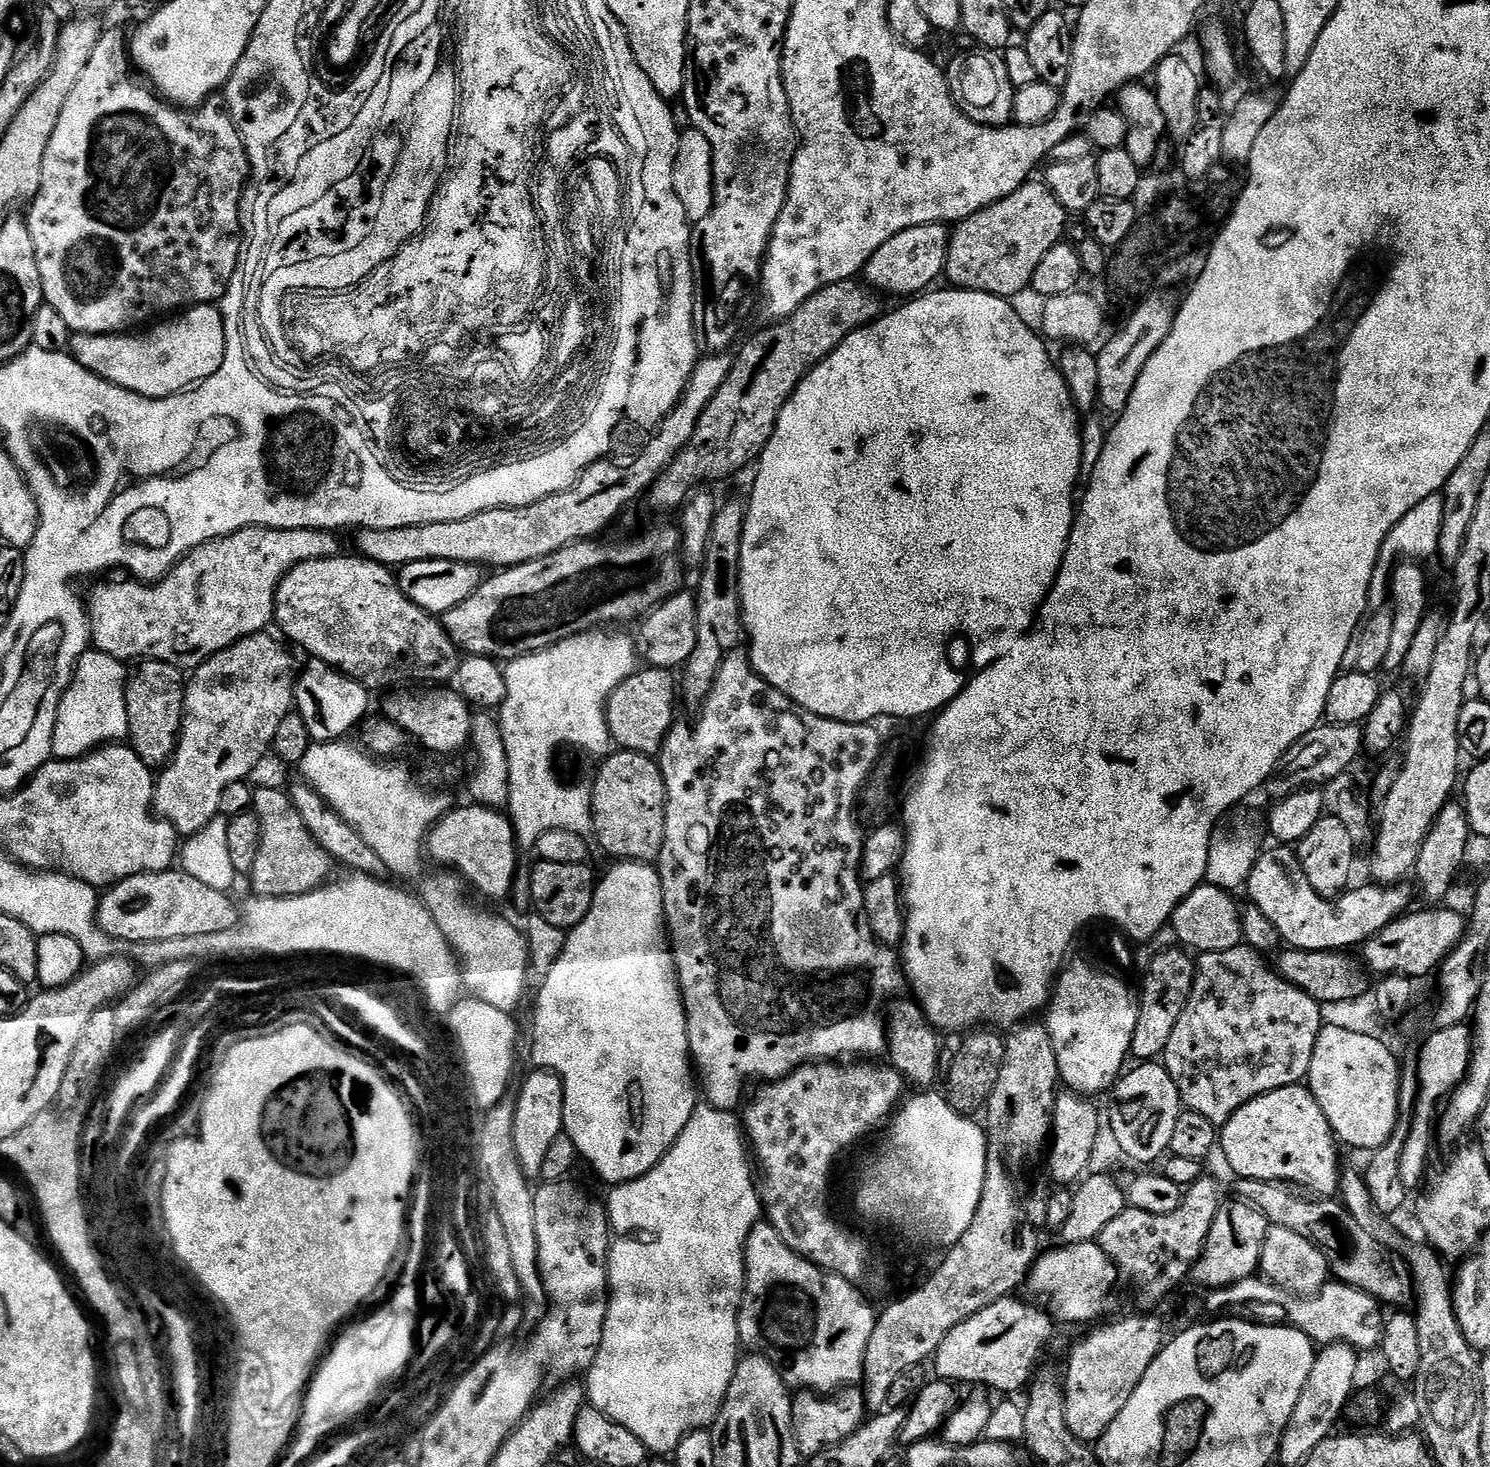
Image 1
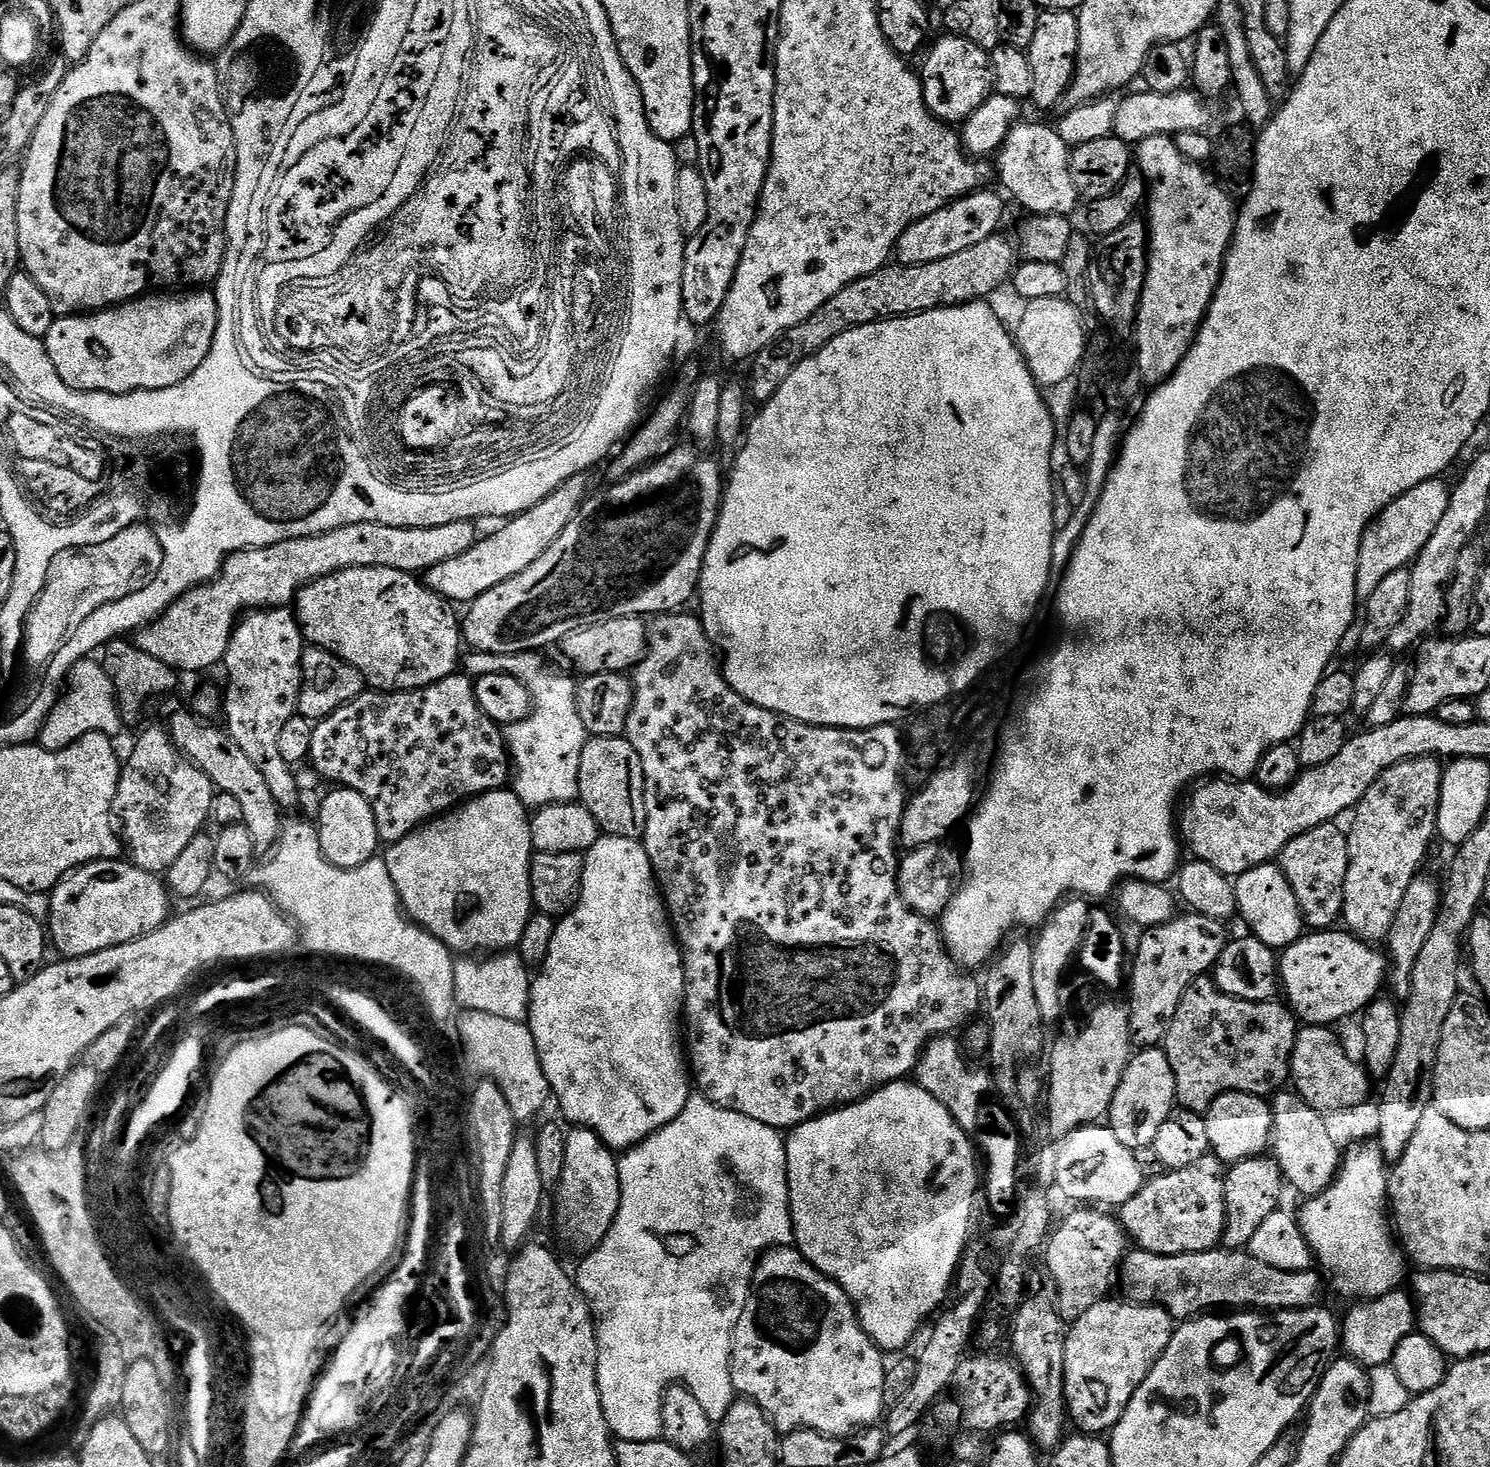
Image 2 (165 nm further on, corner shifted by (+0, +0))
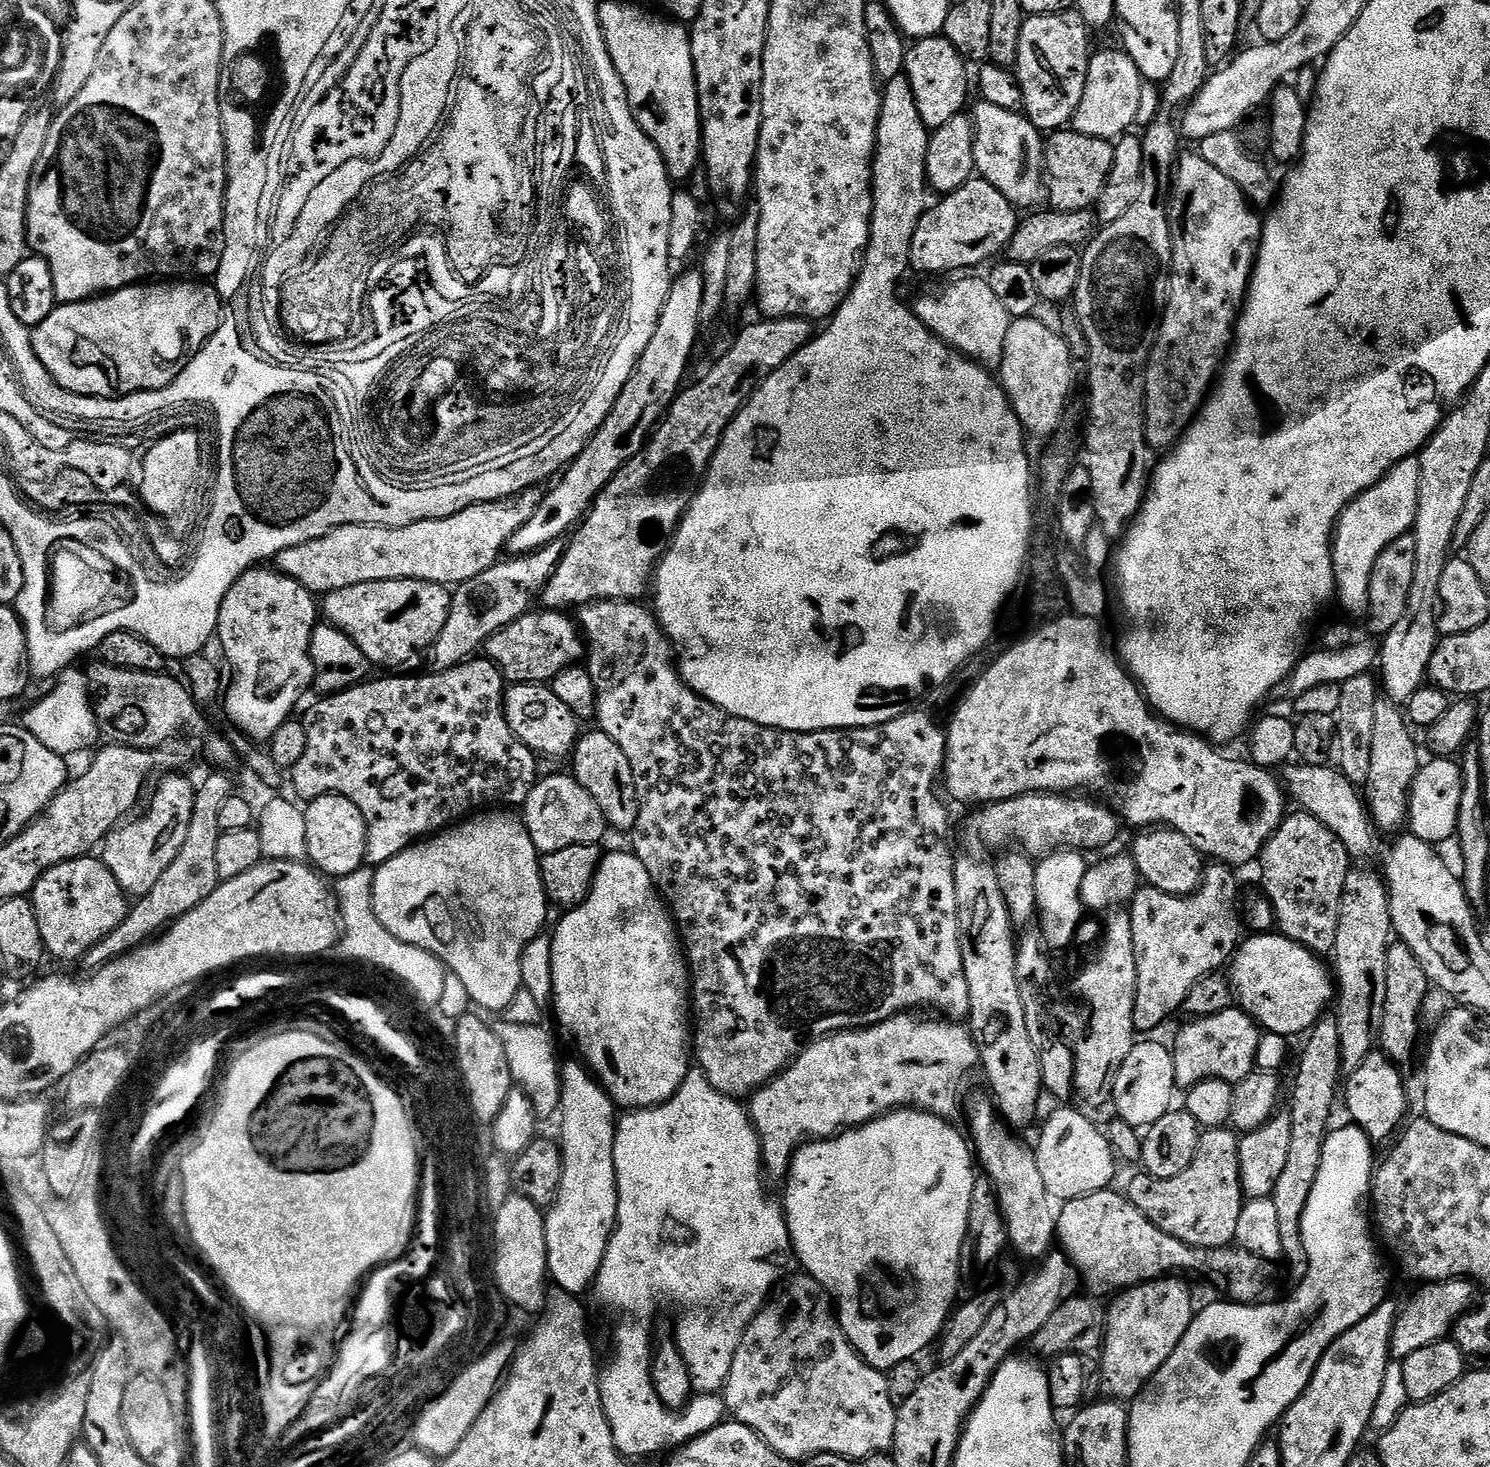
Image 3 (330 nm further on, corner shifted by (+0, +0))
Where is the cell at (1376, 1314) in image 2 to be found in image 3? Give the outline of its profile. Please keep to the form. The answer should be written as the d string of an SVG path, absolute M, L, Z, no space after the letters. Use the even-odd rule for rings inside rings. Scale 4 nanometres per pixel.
M1442 1280L1439 1284L1424 1284L1416 1292L1416 1297L1409 1302L1408 1308L1399 1309L1396 1325L1392 1331L1391 1355L1397 1361L1404 1361L1414 1350L1430 1346L1445 1339L1456 1325L1456 1319L1473 1307L1471 1280Z

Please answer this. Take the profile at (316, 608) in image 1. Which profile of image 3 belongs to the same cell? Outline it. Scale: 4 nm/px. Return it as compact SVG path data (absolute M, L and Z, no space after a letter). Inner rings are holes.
M383 580L382 582L362 582L358 586L346 586L342 590L334 590L327 593L322 600L322 616L327 623L332 624L338 630L342 630L354 642L354 646L358 646L358 650L362 650L364 659L369 665L380 668L388 668L384 670L400 670L403 664L408 664L412 659L419 657L427 652L428 647L438 638L438 634L442 634L442 626L446 626L446 614L450 614L450 602L452 601L452 592L443 584L435 584L434 582L422 582L421 580Z

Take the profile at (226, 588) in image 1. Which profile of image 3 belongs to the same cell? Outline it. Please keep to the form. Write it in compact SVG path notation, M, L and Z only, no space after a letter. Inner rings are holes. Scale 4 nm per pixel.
M524 486L501 500L475 501L466 510L458 510L458 514L446 518L412 520L397 528L381 524L338 526L322 534L322 538L282 550L275 556L274 564L280 573L313 594L383 580L421 580L455 586L478 578L482 570L490 570L490 566L497 564L510 538L534 518L534 510L538 510L543 500L541 489Z

